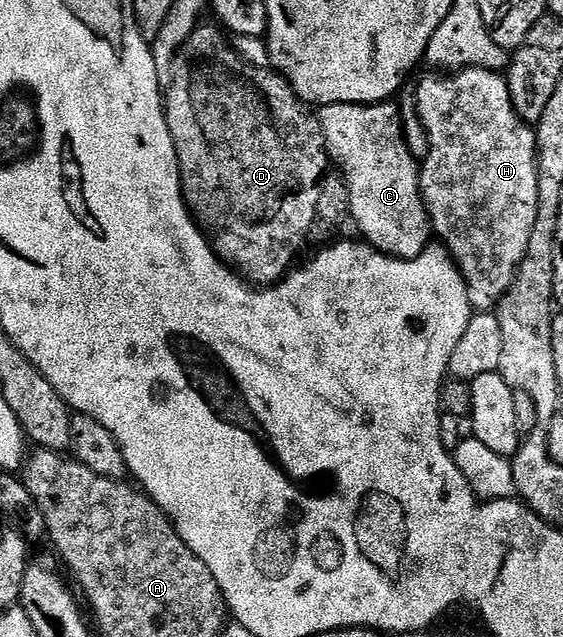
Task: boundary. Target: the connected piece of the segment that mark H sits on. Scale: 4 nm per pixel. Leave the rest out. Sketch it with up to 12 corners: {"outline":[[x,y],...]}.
{"outline":[[433,72],[421,196],[474,311],[539,212],[537,132],[504,73]]}

